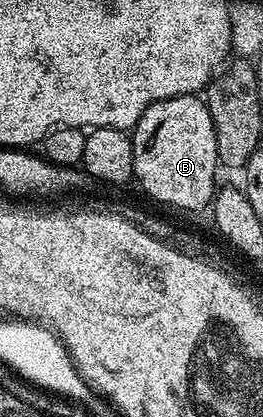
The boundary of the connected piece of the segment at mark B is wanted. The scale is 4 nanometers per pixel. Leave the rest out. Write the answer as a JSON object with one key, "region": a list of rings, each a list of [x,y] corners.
{"region":[[[173,96],[167,100],[158,100],[152,106],[144,110],[144,114],[139,118],[137,124],[132,129],[132,139],[134,142],[134,180],[139,184],[152,199],[158,204],[167,204],[170,208],[183,208],[186,212],[194,212],[197,208],[202,208],[211,203],[216,195],[216,183],[214,179],[218,176],[220,165],[218,163],[218,151],[216,150],[216,130],[212,126],[212,114],[208,110],[205,99],[193,96]]]}

